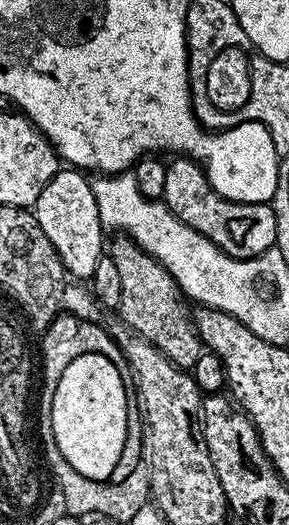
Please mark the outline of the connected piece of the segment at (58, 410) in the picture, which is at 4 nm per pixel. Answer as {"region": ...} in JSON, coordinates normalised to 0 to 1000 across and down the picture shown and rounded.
{"region":[[[356,672],[284,676],[256,684],[256,691],[228,699],[228,707],[215,707],[201,737],[187,745],[183,832],[204,842],[228,880],[242,882],[273,905],[339,918],[377,914],[439,836],[446,758],[450,749],[436,739],[436,718],[419,697],[398,695]]]}

